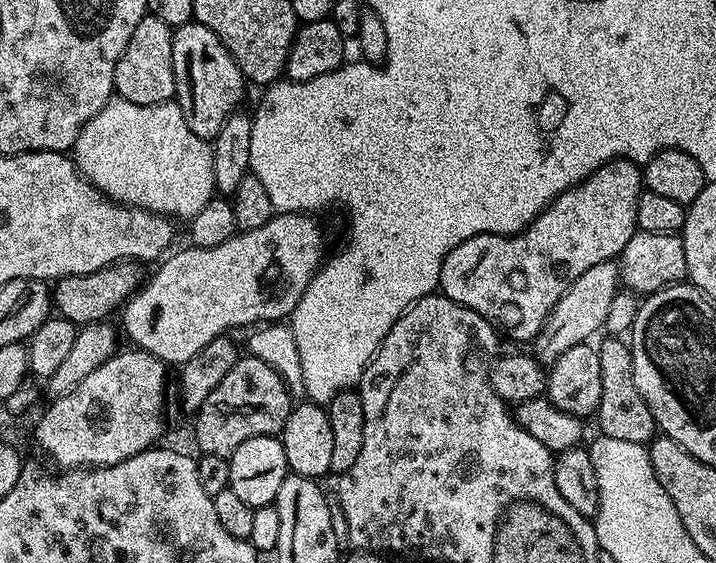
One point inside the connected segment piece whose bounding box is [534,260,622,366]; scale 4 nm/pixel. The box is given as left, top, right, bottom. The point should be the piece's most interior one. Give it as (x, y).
(582, 310)

